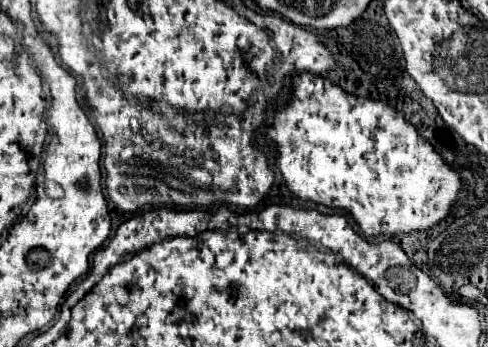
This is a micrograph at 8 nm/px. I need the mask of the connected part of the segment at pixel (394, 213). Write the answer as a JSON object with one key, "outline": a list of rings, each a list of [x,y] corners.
{"outline":[[[303,72],[293,78],[293,84],[295,92],[291,104],[277,112],[269,128],[269,136],[277,142],[279,170],[293,194],[349,212],[367,236],[427,230],[447,218],[461,190],[461,178],[443,162],[435,148],[419,136],[415,126],[409,124],[401,112],[371,98],[351,96],[317,74]]]}

